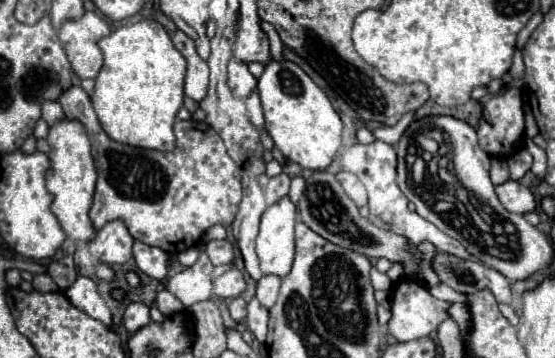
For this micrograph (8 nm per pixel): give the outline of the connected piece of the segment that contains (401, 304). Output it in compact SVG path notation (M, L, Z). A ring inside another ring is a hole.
M403 278L401 282L395 284L395 292L393 292L391 302L393 302L393 308L391 308L391 320L389 320L387 328L389 328L389 334L393 334L397 338L397 342L425 338L441 324L441 320L447 318L449 304L433 298L423 284L419 284L417 280L411 280L411 278Z

